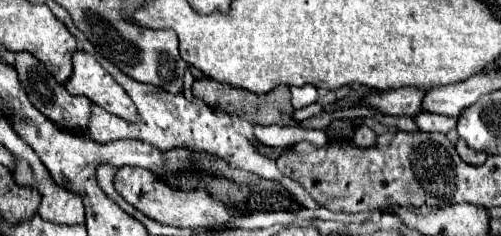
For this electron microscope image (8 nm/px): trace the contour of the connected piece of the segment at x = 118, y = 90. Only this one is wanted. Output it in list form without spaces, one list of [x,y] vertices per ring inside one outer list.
[[[75,52],[73,76],[67,80],[65,88],[69,94],[87,96],[93,104],[127,122],[139,120],[137,108],[127,92],[111,78],[109,72],[103,72],[103,66],[87,52]]]

